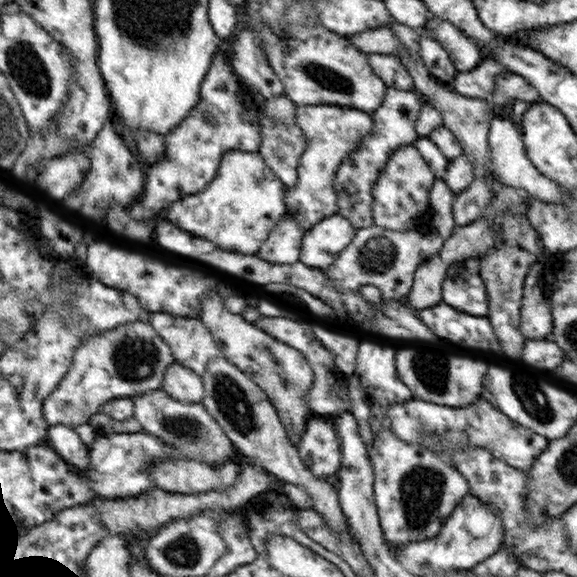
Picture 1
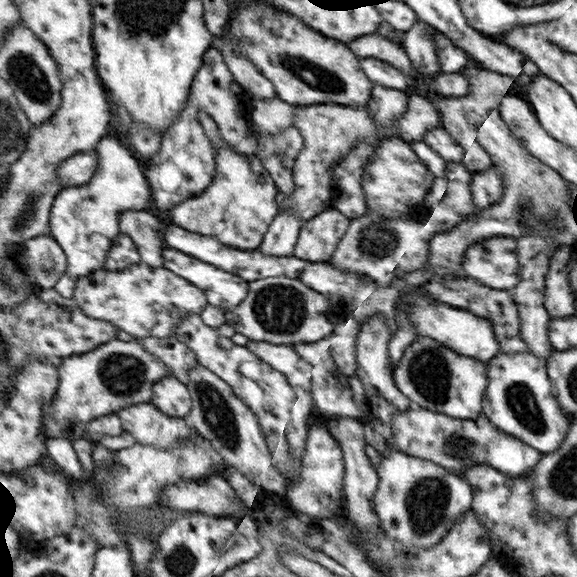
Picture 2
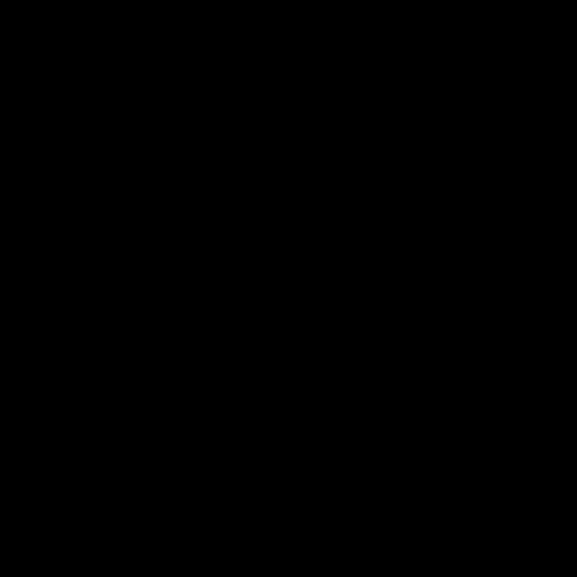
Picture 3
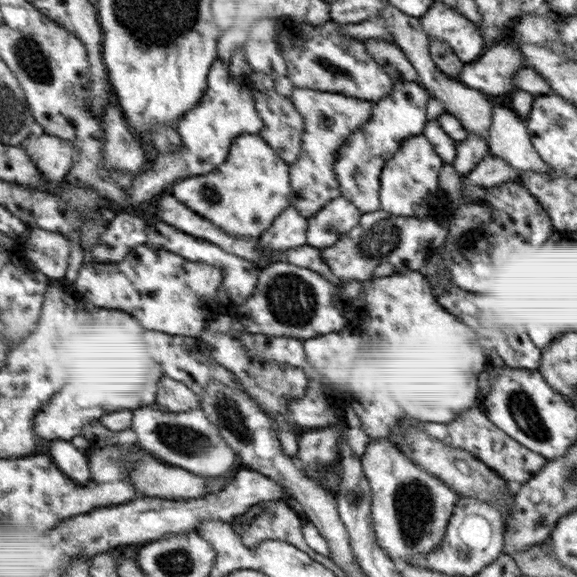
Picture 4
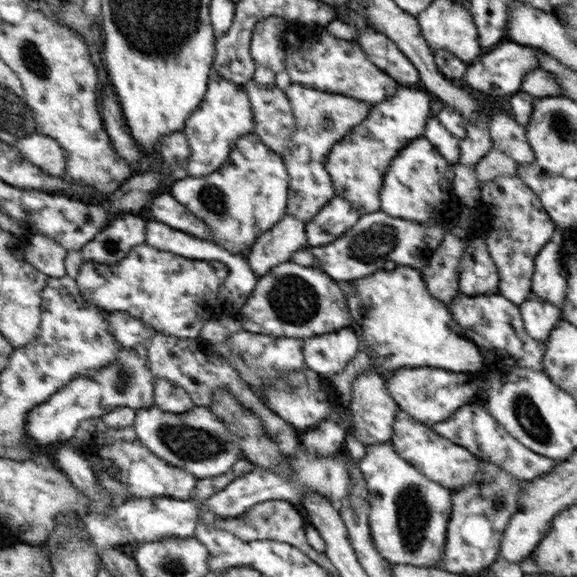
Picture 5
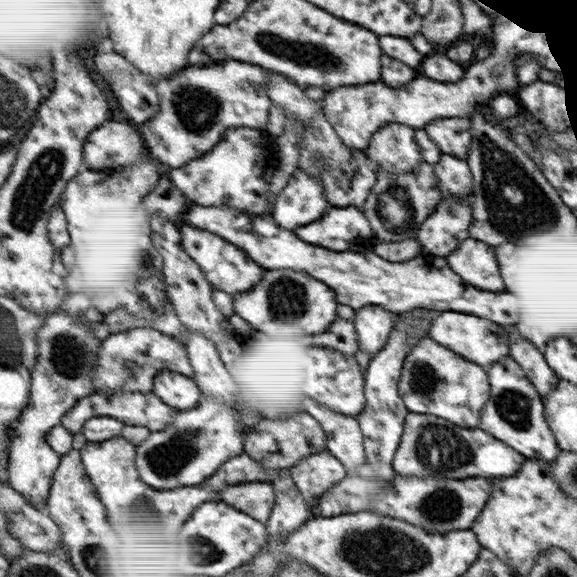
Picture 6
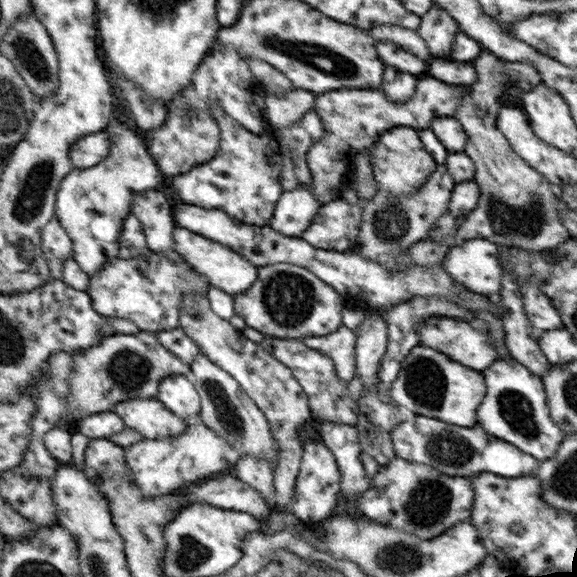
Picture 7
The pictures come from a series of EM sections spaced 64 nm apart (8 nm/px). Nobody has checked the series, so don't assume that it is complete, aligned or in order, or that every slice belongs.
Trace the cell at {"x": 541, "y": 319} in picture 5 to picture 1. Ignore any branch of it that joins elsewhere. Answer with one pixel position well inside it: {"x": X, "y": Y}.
{"x": 540, "y": 357}

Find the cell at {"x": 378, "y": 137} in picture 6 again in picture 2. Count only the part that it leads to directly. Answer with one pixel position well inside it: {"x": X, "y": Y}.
{"x": 398, "y": 180}

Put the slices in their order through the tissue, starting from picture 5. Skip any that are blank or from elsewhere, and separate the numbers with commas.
5, 4, 1, 2, 7, 6

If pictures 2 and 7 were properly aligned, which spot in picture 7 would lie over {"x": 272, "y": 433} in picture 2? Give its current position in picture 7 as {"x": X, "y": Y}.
{"x": 281, "y": 426}

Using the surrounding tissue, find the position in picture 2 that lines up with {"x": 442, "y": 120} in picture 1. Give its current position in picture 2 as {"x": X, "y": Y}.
{"x": 436, "y": 120}

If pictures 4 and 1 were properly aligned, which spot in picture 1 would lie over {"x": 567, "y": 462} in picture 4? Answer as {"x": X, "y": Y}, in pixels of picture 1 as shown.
{"x": 573, "y": 446}

